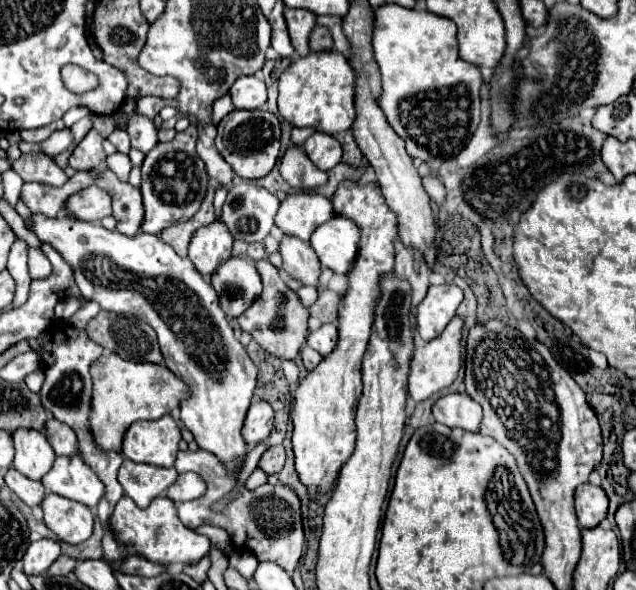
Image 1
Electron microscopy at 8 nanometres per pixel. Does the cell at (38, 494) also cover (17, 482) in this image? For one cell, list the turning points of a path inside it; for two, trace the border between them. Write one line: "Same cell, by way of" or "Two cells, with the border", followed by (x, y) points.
Same cell, by way of (29, 487)

